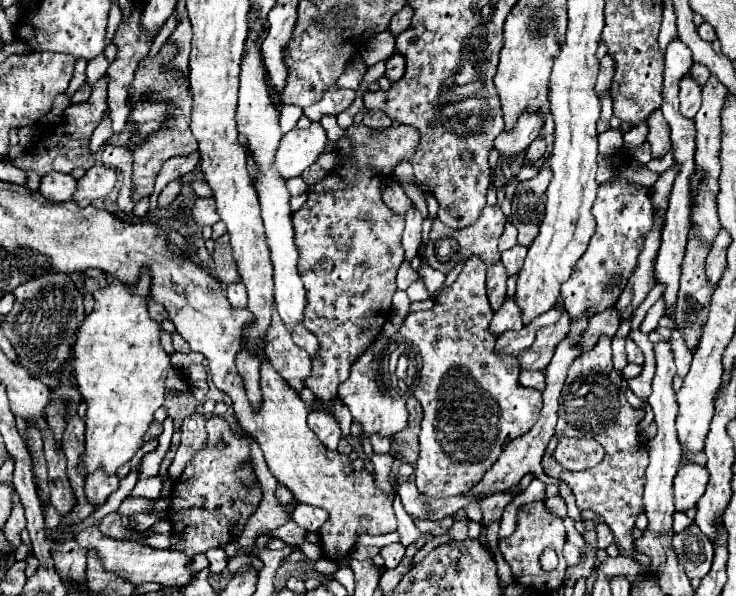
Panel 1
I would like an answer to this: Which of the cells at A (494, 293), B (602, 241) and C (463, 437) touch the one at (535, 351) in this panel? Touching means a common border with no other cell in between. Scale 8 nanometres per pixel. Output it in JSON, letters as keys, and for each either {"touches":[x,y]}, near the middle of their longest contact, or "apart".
{"A":"apart","B":{"touches":[565,308]},"C":{"touches":[518,363]}}

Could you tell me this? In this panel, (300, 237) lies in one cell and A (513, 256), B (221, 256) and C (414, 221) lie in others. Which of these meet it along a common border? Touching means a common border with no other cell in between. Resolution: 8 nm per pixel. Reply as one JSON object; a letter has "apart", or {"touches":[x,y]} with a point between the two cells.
{"A":"apart","B":"apart","C":{"touches":[401,237]}}

